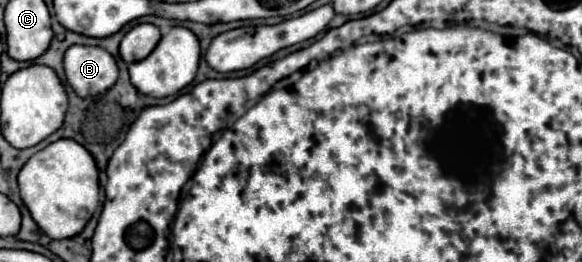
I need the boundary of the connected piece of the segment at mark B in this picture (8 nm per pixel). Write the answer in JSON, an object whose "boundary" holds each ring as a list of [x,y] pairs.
{"boundary":[[[71,46],[65,52],[65,76],[79,96],[95,96],[117,80],[115,58],[99,46]]]}

